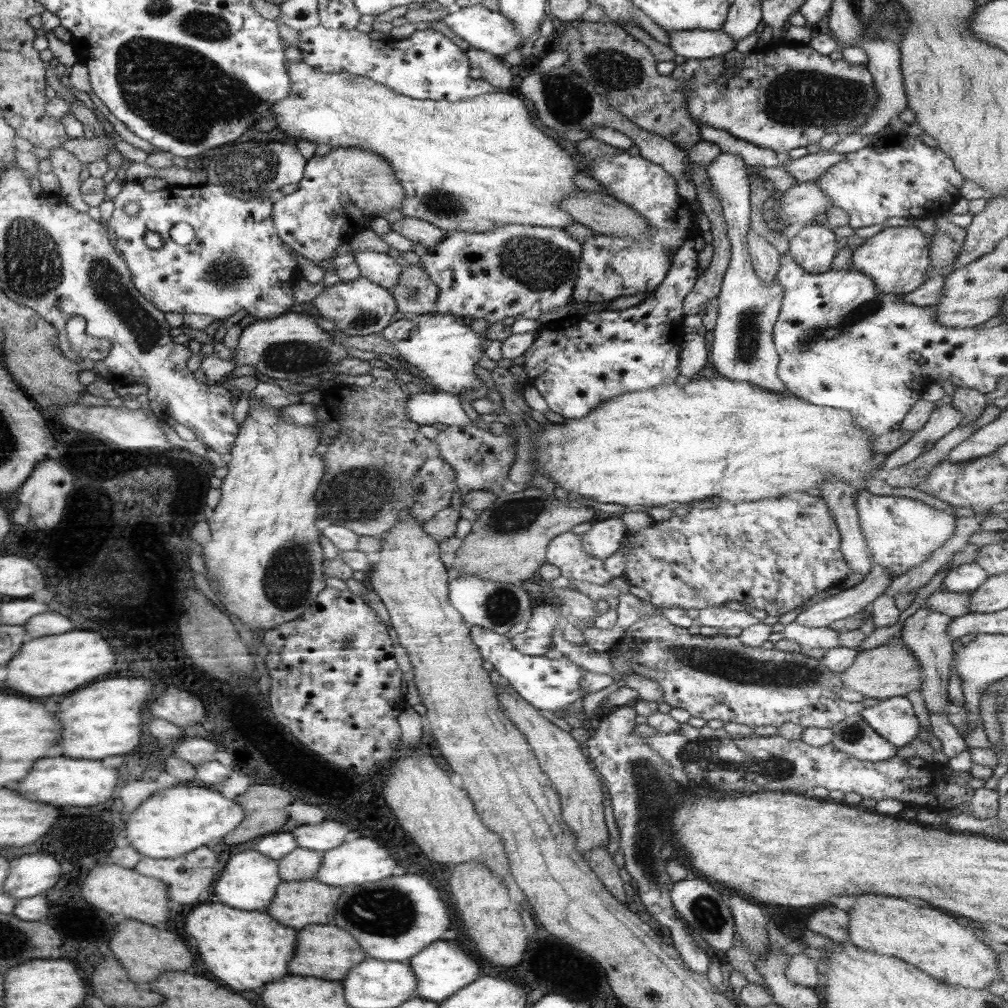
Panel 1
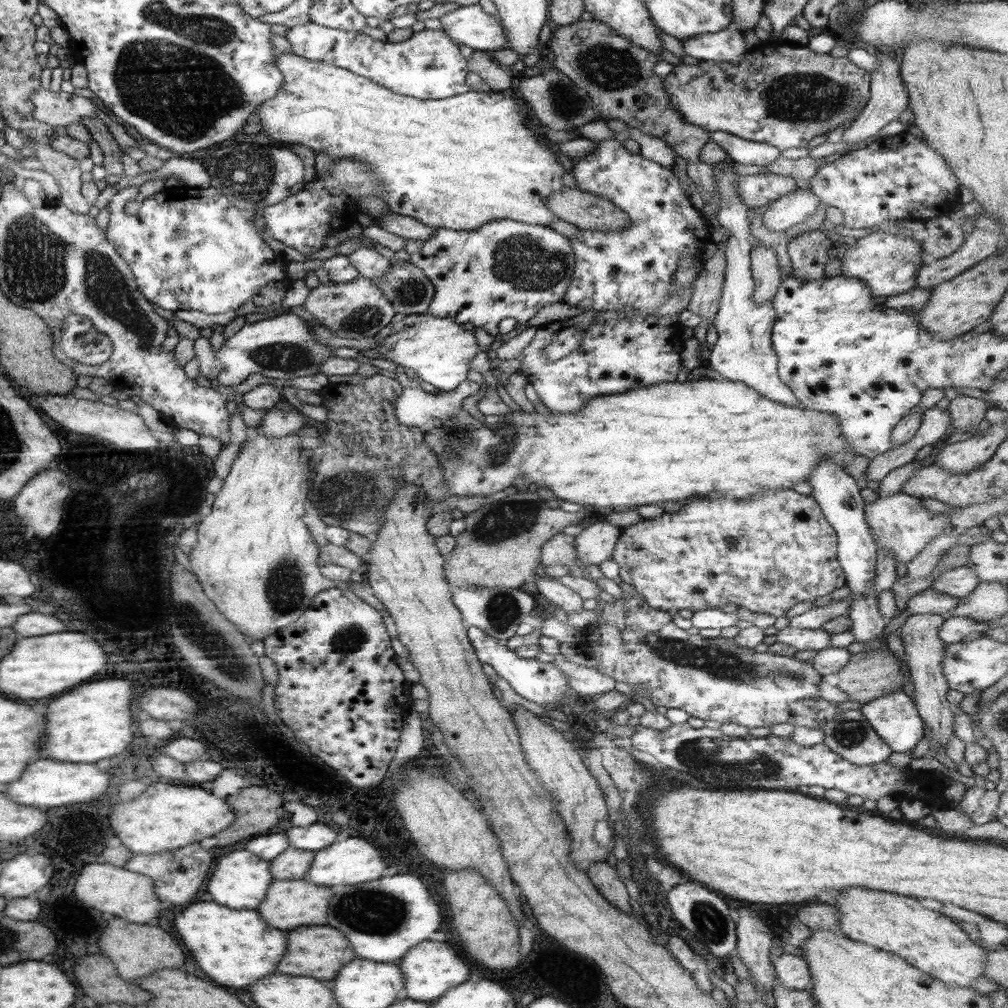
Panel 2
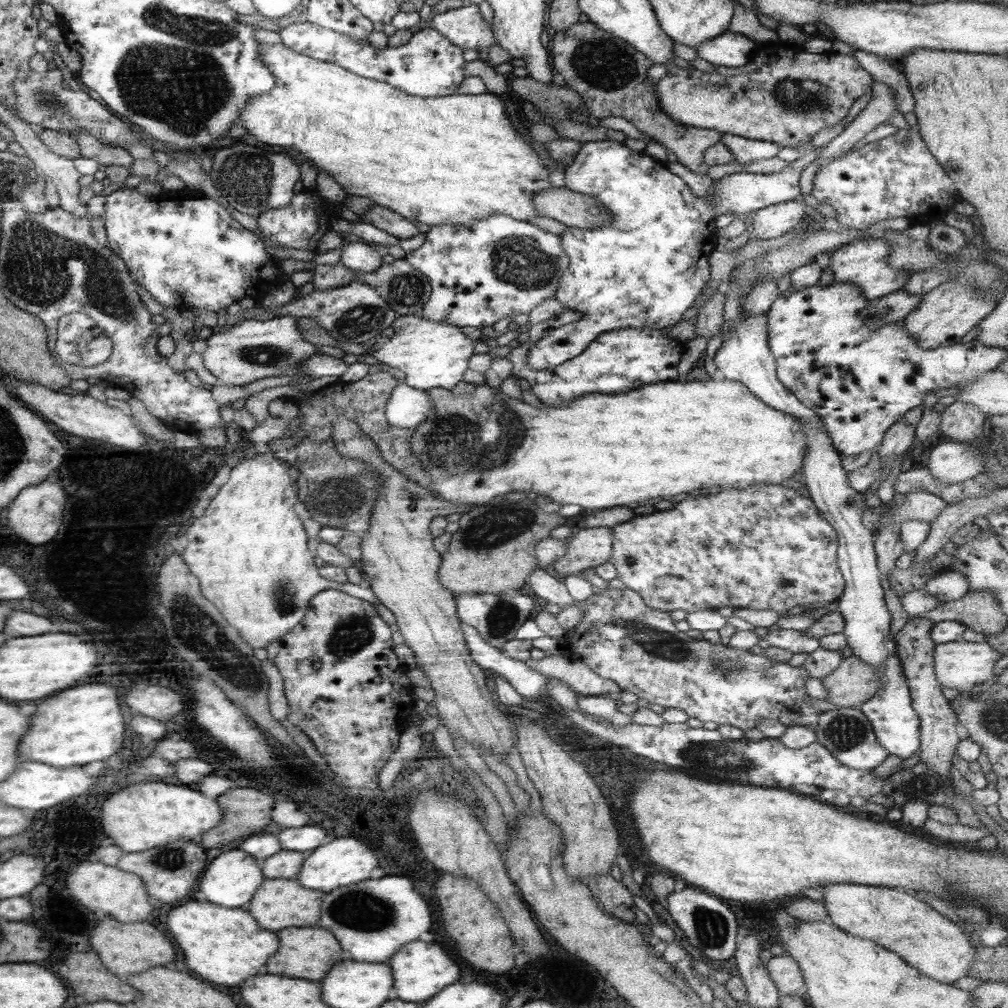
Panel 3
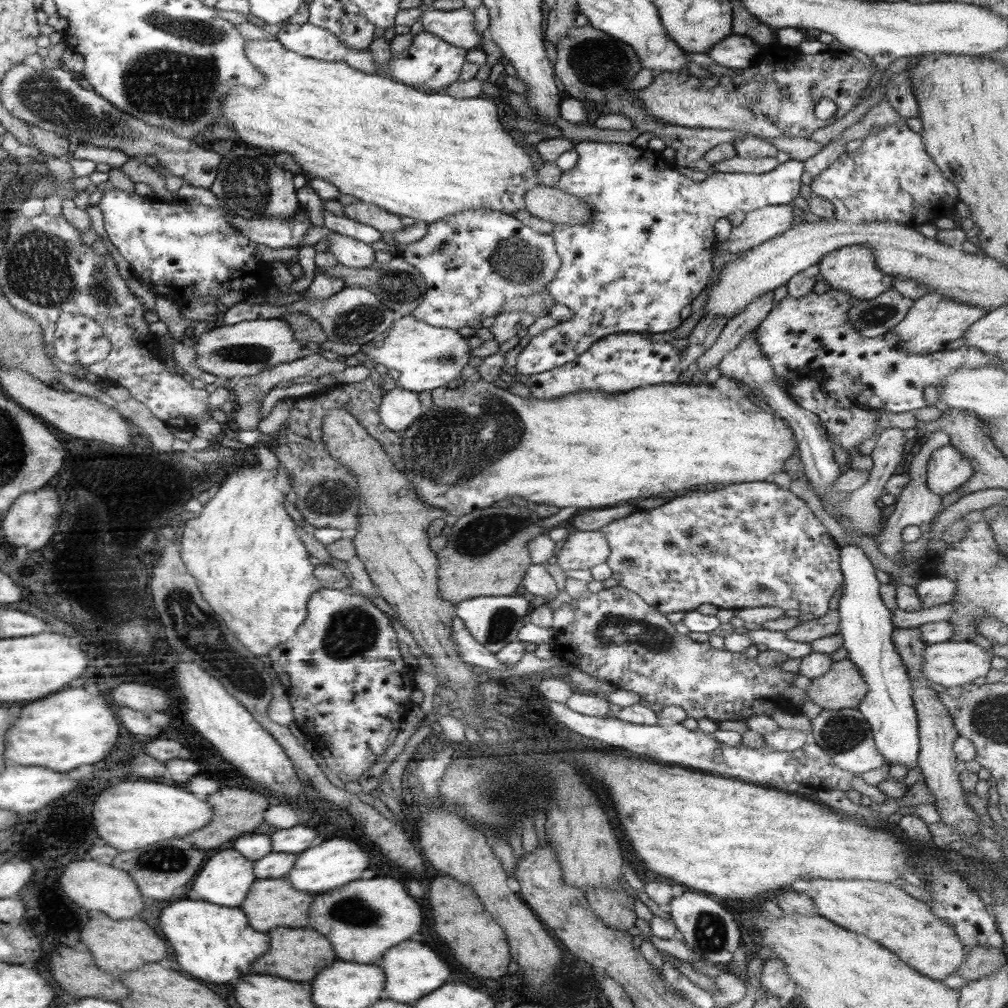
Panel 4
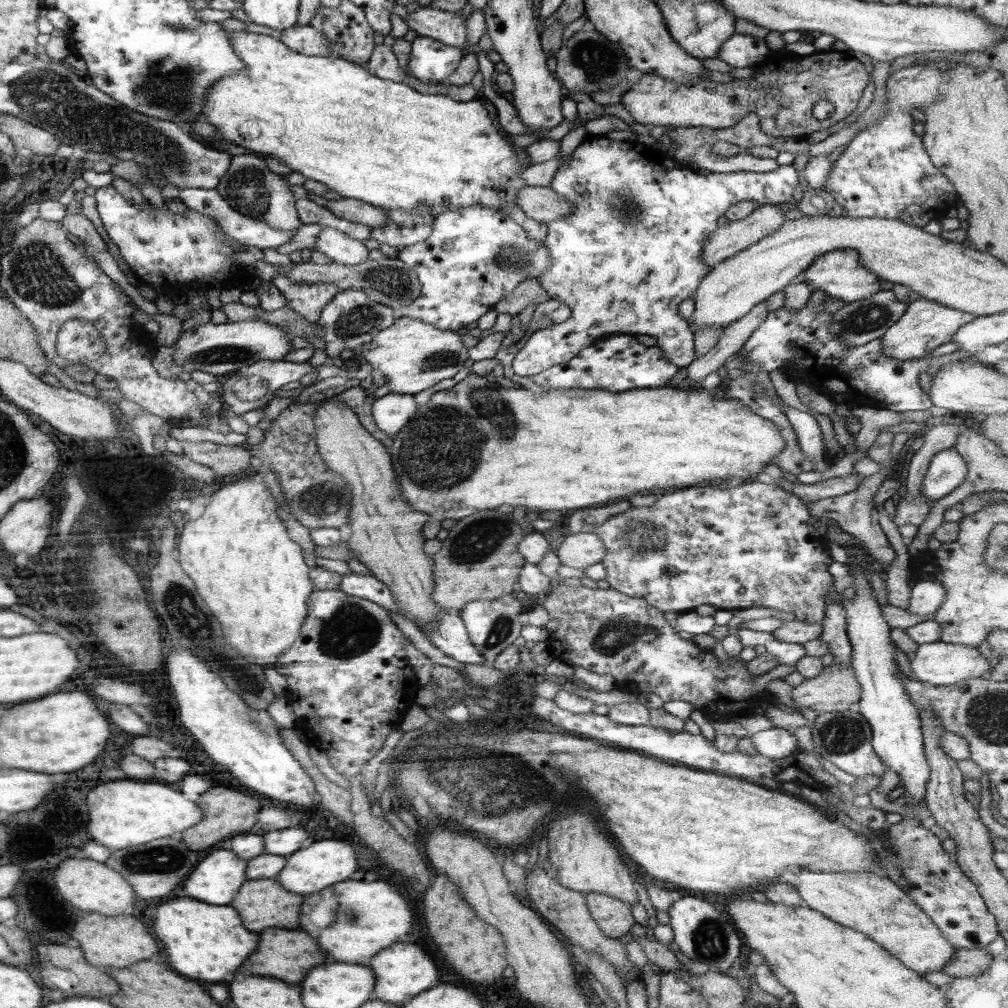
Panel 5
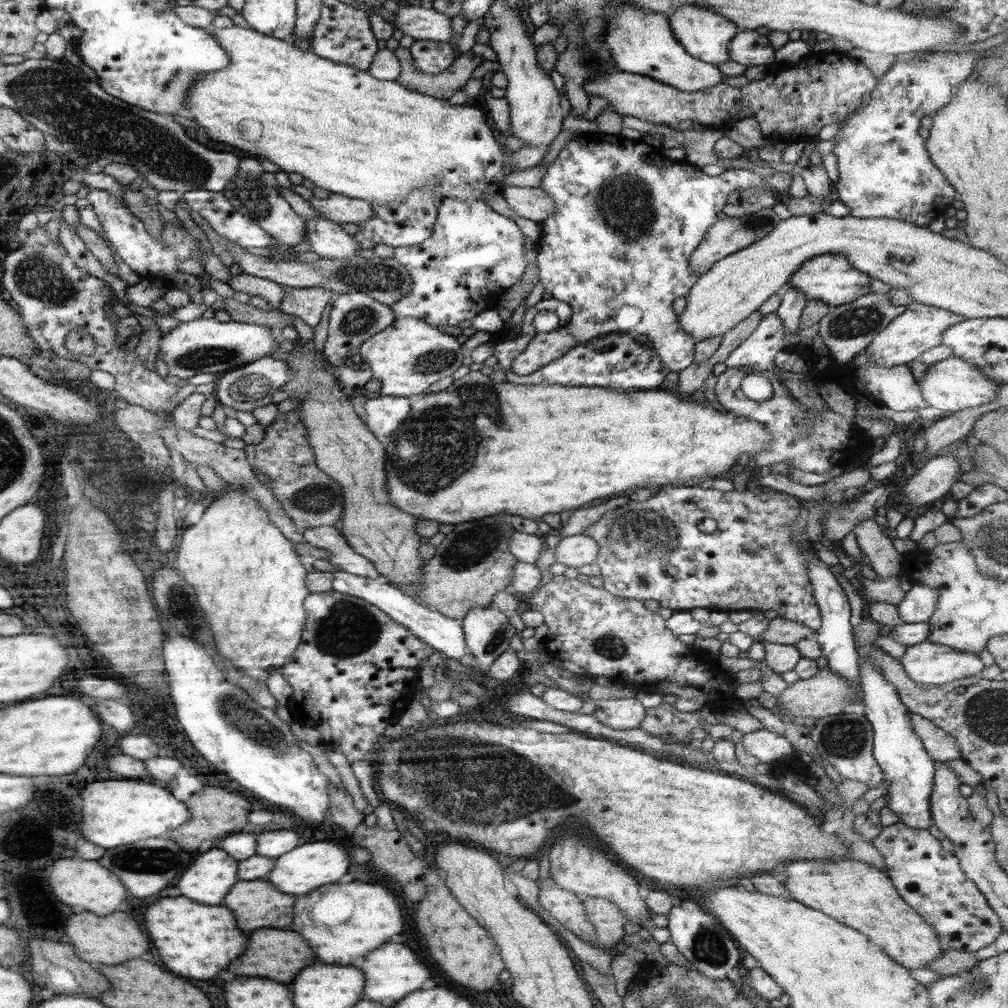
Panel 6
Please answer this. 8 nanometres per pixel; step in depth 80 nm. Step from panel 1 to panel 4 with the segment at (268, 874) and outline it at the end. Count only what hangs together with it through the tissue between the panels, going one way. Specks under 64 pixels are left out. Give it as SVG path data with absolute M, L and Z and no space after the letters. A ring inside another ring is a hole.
M224 849L217 852L202 866L202 874L195 876L194 894L190 894L190 900L204 900L204 902L214 902L218 906L240 906L246 900L250 886L257 882L254 876L255 862L252 859L246 858L240 854L238 850Z

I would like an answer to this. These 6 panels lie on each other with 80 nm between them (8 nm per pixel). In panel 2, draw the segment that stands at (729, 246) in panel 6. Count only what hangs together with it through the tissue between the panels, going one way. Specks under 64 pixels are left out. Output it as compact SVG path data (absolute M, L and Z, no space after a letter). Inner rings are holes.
M798 187L770 203L762 213L762 220L770 231L786 232L788 228L808 220L823 203L812 189Z

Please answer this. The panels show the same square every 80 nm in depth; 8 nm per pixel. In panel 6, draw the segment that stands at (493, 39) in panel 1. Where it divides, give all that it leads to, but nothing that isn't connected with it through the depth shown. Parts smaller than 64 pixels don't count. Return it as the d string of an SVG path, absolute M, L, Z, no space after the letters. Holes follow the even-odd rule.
M403 3L398 11L394 11L394 18L394 30L400 28L414 41L451 42L453 17L438 12L429 5Z

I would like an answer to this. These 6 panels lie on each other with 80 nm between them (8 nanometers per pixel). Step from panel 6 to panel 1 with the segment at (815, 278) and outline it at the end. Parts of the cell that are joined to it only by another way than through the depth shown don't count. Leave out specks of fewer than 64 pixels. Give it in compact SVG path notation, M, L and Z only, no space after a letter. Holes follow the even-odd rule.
M914 225L886 227L853 250L851 268L872 278L882 294L908 295L926 281L931 267L930 241L931 236Z

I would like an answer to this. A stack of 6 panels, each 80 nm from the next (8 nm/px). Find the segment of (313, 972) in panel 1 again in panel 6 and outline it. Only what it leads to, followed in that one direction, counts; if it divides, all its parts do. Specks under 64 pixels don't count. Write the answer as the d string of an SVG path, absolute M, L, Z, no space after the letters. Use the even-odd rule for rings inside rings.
M293 929L256 930L254 934L250 934L250 938L254 938L254 942L250 942L250 950L246 950L246 954L242 954L240 966L238 966L238 962L234 962L234 966L230 966L228 972L234 972L236 976L262 976L262 978L274 978L278 982L292 982L294 976L302 968L307 968L318 961L315 952L312 952L312 948L310 948L310 942L306 942Z

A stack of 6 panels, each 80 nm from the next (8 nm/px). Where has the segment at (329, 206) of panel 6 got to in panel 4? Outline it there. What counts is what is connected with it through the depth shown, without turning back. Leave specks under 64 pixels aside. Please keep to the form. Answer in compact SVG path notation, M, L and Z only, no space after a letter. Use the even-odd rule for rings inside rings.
M362 201L344 205L344 212L349 219L376 228L380 232L400 232L405 223L408 224L401 216Z

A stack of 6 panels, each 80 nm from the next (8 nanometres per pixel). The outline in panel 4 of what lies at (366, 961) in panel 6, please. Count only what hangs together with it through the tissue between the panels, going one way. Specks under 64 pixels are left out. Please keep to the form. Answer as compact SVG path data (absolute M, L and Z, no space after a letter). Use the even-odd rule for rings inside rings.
M411 939L394 945L392 950L388 950L374 964L381 966L384 974L386 974L385 995L387 998L409 1004L444 986L452 976L450 966L434 948Z

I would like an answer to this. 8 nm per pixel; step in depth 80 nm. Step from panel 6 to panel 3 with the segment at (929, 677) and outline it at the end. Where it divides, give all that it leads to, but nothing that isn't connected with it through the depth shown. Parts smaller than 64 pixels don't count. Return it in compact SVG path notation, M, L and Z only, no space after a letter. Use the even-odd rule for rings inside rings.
M960 640L946 642L935 646L934 670L939 681L946 688L956 688L959 692L969 692L977 684L982 684L986 680L996 677L994 664L1002 657L1003 654L986 641L968 642Z

